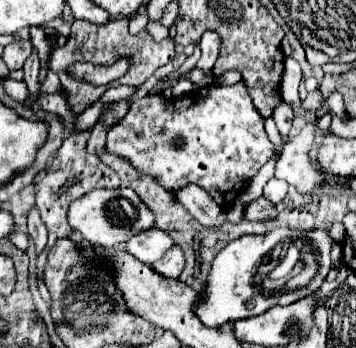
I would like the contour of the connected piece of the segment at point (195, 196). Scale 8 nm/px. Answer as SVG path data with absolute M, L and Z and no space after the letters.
M191 184L191 188L183 188L183 192L179 192L177 200L189 210L189 214L199 224L203 224L207 228L223 226L223 222L225 222L223 208L219 208L215 204L215 200L211 200L211 196L207 196L207 192L203 192L203 188L195 188L195 184Z

